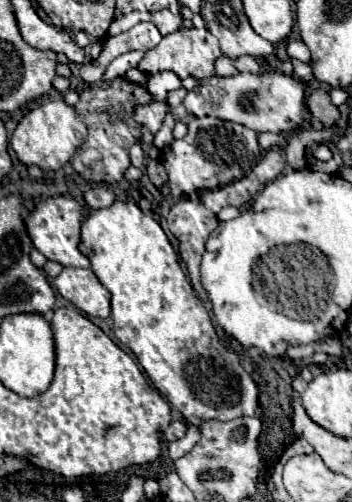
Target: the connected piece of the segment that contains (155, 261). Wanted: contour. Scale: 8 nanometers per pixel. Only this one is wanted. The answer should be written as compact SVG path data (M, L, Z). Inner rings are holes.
M122 200L94 210L82 222L80 250L90 258L96 278L112 294L116 338L134 352L150 382L182 412L188 424L200 426L206 420L226 422L238 416L254 416L258 408L254 380L244 372L236 354L218 342L206 308L194 294L174 248L152 216Z

